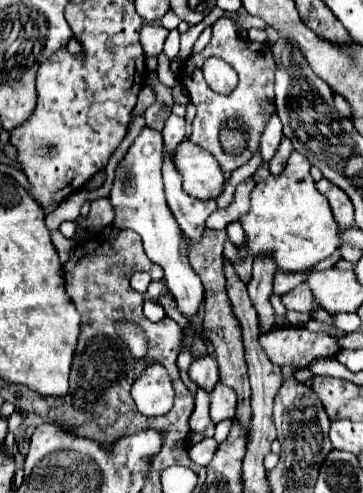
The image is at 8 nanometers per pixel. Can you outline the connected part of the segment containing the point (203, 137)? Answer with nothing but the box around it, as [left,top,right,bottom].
[179,17,275,171]

